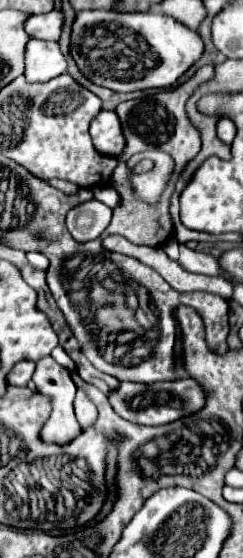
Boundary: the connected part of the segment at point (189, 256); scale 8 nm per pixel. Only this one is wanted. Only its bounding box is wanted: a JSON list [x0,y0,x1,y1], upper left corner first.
[178,243,224,275]

